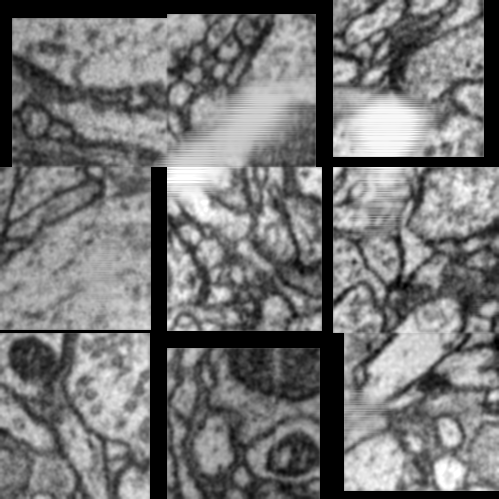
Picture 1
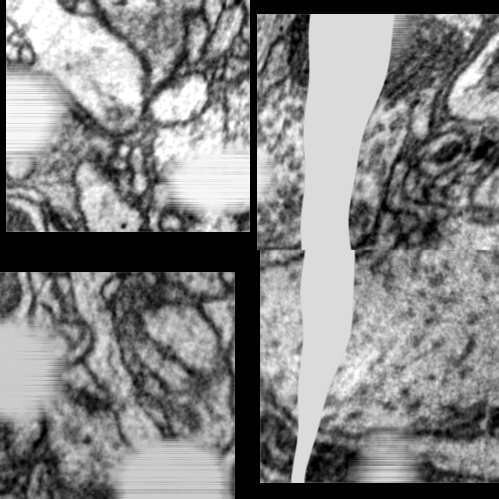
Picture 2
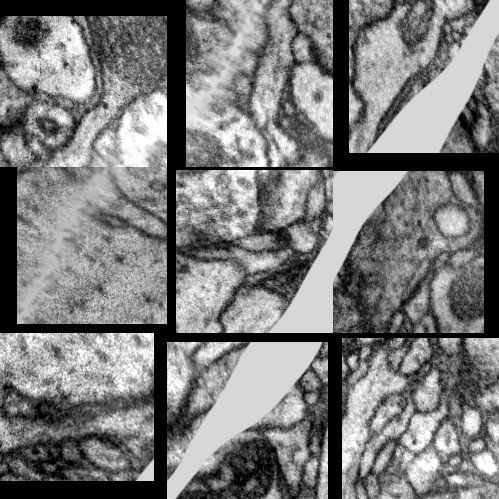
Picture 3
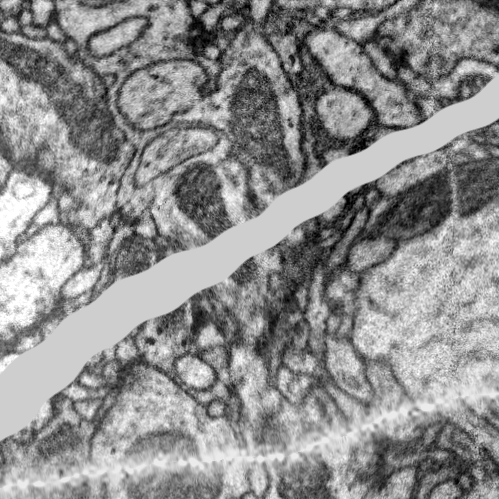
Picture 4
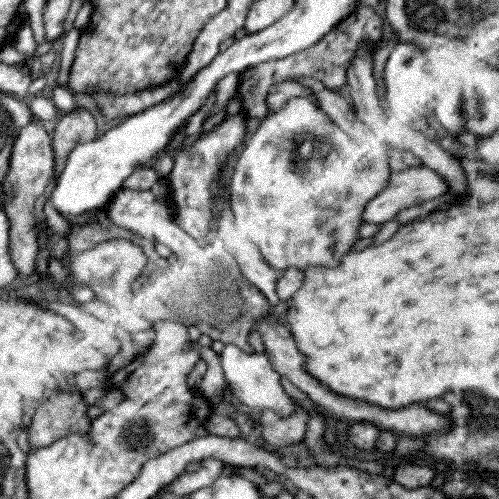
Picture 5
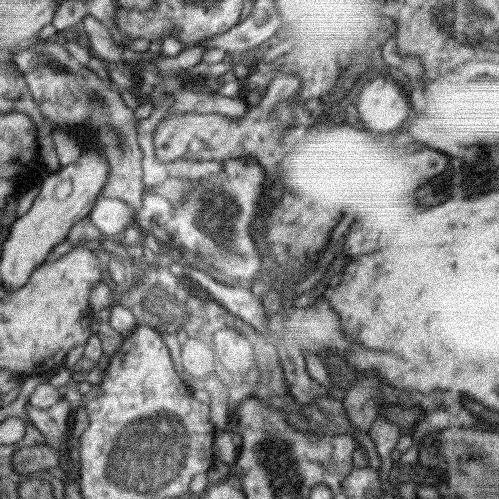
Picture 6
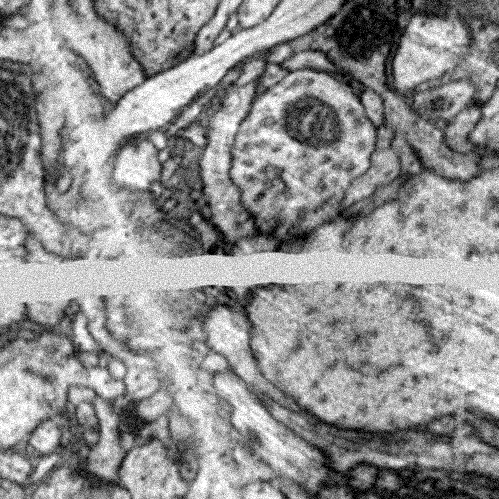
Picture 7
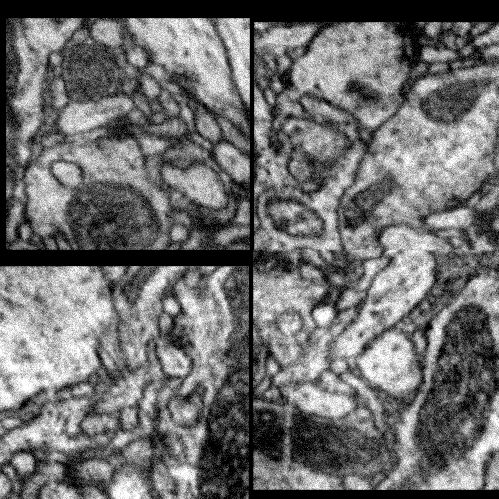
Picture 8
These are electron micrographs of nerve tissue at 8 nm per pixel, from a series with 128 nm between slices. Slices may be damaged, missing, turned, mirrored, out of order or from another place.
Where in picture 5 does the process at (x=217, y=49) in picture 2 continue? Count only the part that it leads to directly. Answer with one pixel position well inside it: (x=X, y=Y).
(x=266, y=13)

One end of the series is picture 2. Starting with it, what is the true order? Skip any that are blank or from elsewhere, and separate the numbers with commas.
2, 3, 7, 5, 1, 6, 4, 8

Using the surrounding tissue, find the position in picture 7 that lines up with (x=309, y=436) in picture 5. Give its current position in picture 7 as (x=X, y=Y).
(x=303, y=473)

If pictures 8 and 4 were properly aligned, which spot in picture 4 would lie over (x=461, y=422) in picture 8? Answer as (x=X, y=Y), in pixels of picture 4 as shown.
(x=258, y=159)

